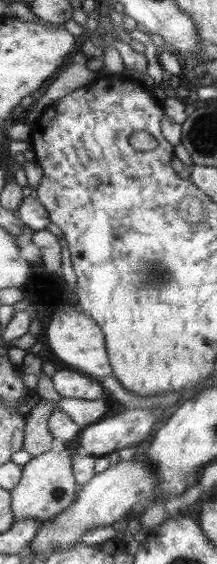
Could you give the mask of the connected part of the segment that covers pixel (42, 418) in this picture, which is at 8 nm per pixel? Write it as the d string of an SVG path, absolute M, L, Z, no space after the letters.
M41 400L36 407L32 408L30 416L26 418L23 449L33 457L44 454L52 448L54 437L48 428L48 419L56 411L54 404L56 403L52 401Z

